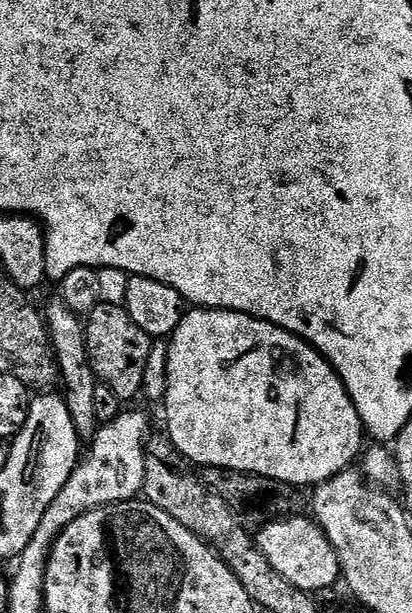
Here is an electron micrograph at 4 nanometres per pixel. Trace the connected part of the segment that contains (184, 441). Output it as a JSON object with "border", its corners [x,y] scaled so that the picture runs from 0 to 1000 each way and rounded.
{"border":[[[473,501],[447,509],[444,525],[413,551],[410,564],[420,595],[437,602],[437,608],[405,628],[405,701],[400,706],[415,724],[425,728],[425,734],[466,760],[556,765],[563,772],[607,772],[612,778],[648,778],[655,785],[680,785],[718,794],[748,794],[745,791],[782,794],[794,786],[811,785],[825,775],[840,773],[833,770],[859,752],[864,757],[874,750],[886,732],[886,721],[881,723],[886,701],[876,677],[867,670],[847,638],[833,628],[833,622],[813,610],[808,597],[733,550],[711,546],[650,524],[636,524],[592,511],[568,511],[563,504]]]}

